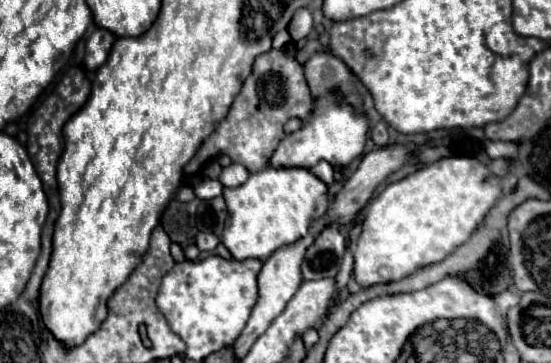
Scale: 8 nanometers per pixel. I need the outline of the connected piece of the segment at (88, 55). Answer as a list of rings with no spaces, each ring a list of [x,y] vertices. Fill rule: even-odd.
[[[93,29],[93,33],[87,37],[87,51],[85,51],[85,67],[89,71],[95,71],[105,63],[105,57],[109,57],[113,41],[115,35],[109,33],[107,29]]]

